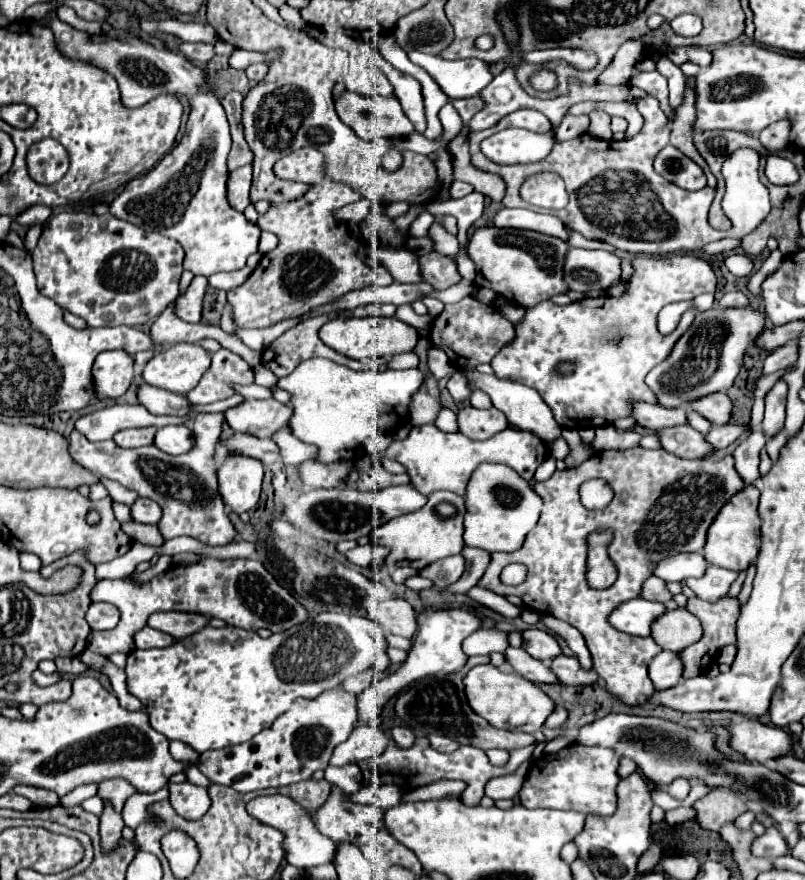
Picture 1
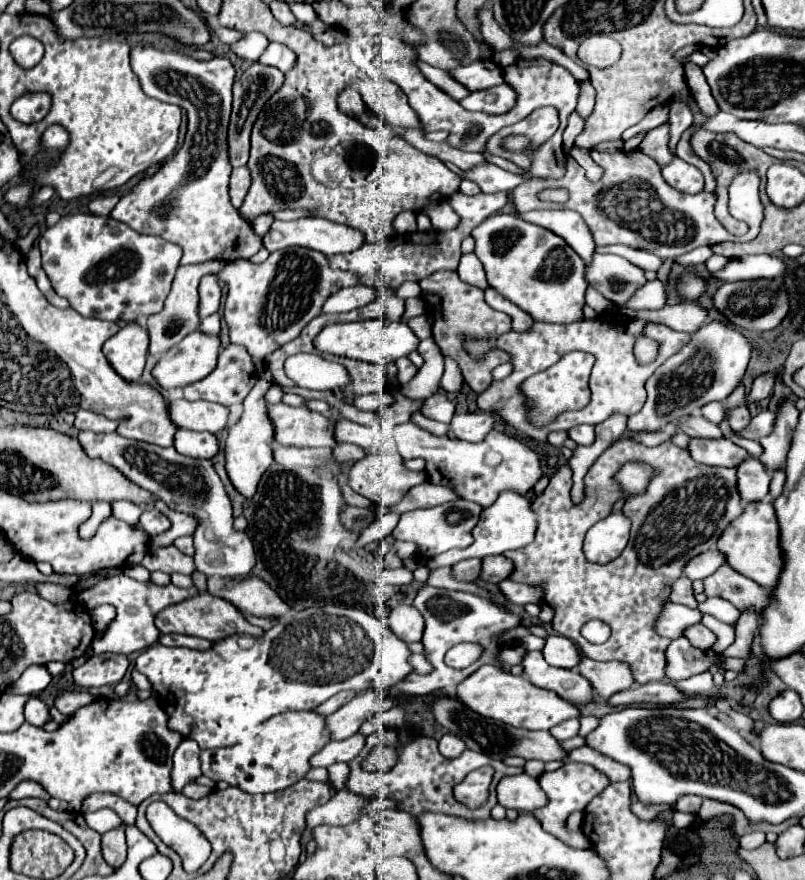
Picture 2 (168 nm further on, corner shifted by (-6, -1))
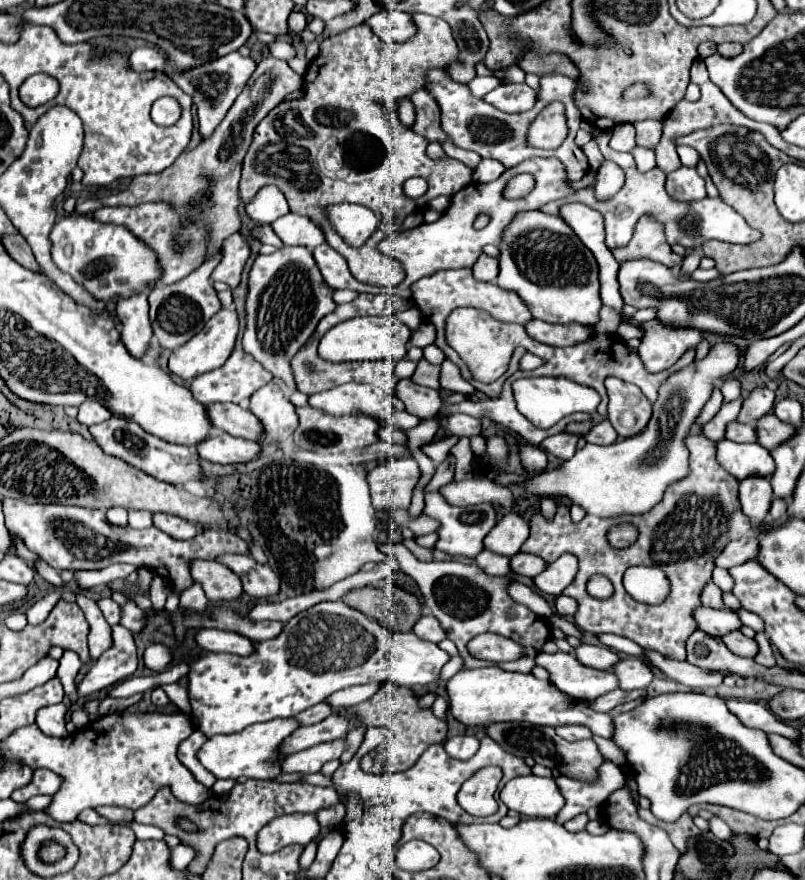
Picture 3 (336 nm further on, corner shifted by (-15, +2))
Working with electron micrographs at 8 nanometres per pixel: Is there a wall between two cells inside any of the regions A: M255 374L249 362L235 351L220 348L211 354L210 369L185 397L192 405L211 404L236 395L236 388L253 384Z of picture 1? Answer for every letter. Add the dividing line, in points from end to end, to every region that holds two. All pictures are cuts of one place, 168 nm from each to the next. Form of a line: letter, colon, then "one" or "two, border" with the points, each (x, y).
A: one

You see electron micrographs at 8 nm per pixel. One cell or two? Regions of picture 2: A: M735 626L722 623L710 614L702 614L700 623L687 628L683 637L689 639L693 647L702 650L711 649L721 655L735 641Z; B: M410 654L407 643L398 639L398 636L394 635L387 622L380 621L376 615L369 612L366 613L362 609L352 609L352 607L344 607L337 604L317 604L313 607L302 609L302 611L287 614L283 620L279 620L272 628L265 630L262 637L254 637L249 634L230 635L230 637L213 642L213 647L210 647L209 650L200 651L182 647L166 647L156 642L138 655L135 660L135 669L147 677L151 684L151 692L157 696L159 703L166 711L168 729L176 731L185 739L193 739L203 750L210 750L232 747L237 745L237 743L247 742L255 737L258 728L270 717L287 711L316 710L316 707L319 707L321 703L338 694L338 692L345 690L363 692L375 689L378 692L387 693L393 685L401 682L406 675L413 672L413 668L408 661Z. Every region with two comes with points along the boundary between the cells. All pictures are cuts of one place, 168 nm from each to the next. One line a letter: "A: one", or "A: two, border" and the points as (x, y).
A: two, border (700, 623), (705, 625), (716, 636), (711, 648)
B: one

